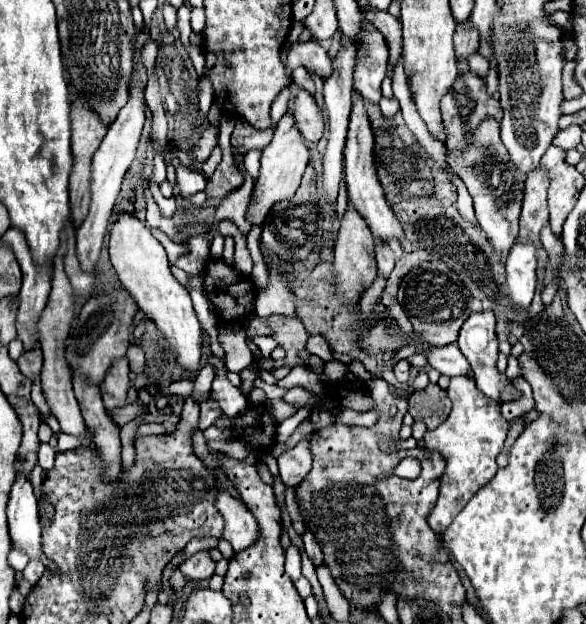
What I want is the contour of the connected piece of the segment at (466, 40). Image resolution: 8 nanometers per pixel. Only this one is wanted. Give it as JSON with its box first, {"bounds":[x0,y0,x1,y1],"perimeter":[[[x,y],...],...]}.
{"bounds":[454,21,478,75],"perimeter":[[[468,21],[464,25],[458,25],[458,29],[454,33],[454,45],[456,45],[456,57],[458,57],[460,73],[466,75],[470,71],[466,65],[466,55],[478,51],[476,29],[472,29],[472,25],[468,25]]]}

